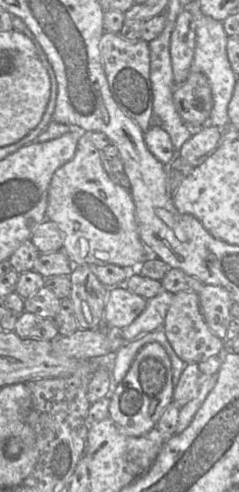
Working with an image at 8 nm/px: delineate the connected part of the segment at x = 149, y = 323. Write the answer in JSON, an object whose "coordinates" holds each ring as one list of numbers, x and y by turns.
{"coordinates":[[164,290,148,299,142,313,121,330,124,341,129,342,141,338,147,333,163,329,163,323,174,295,175,293]]}

